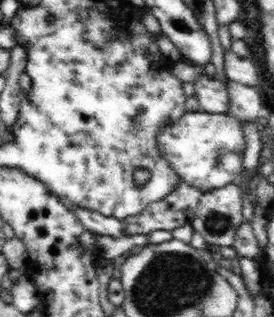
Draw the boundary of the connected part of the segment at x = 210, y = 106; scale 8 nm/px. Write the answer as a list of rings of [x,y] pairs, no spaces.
[[[203,73],[193,81],[195,97],[201,104],[203,112],[210,114],[227,114],[229,109],[229,94],[226,86],[219,80],[212,79]]]

